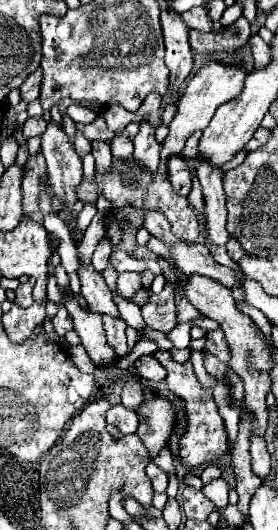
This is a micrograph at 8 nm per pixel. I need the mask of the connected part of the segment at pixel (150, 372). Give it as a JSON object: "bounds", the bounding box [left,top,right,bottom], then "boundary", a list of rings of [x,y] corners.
{"bounds":[136,355,164,383],"boundary":[[[142,355],[136,363],[136,373],[144,379],[144,381],[154,381],[154,383],[160,383],[164,381],[164,367],[160,367],[160,363],[156,363],[156,359],[152,355]]]}

